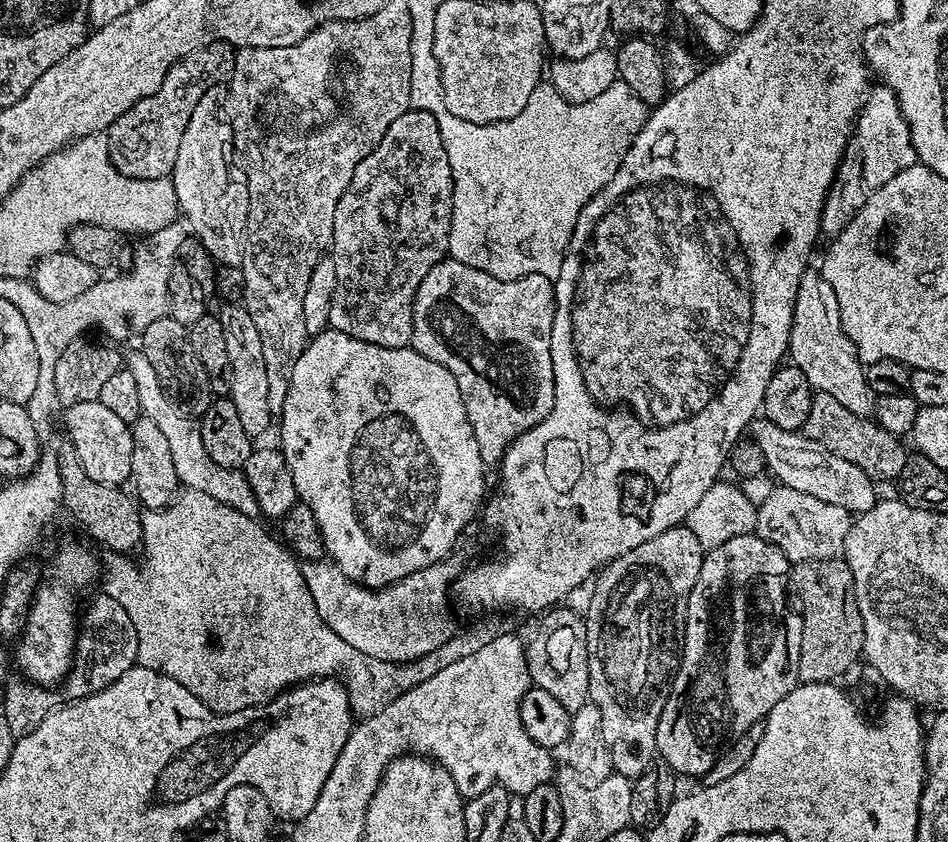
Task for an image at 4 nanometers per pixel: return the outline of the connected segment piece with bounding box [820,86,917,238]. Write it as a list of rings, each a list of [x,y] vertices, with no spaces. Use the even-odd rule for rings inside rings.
[[[887,86],[879,87],[873,87],[864,98],[864,108],[856,118],[852,137],[848,140],[834,182],[826,194],[820,219],[821,237],[834,238],[842,234],[842,230],[846,230],[846,226],[866,203],[871,192],[877,192],[882,186],[886,186],[886,182],[890,182],[890,178],[894,178],[894,174],[902,174],[902,170],[917,163],[910,126],[900,109],[894,90]]]

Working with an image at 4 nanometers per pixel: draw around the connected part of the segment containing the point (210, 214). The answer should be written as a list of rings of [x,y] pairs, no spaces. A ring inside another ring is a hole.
[[[223,84],[214,86],[198,98],[186,134],[178,145],[178,158],[170,177],[183,219],[188,220],[191,235],[200,241],[217,265],[244,262],[244,231],[248,225],[248,176],[232,146],[232,124],[226,115],[228,90]]]

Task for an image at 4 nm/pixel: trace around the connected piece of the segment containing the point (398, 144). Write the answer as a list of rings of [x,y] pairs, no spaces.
[[[417,108],[404,112],[402,118],[394,118],[390,122],[390,130],[386,130],[386,138],[358,162],[358,170],[354,170],[354,178],[350,178],[350,186],[338,198],[338,210],[334,210],[334,230],[332,231],[332,243],[330,255],[334,262],[334,274],[338,274],[338,286],[334,286],[334,302],[330,306],[329,328],[338,330],[342,334],[350,334],[362,342],[370,342],[374,346],[386,346],[387,348],[407,348],[412,342],[414,322],[414,298],[418,286],[422,286],[422,278],[430,274],[430,270],[439,260],[448,256],[448,243],[450,242],[450,226],[452,225],[452,199],[454,198],[454,182],[450,170],[450,158],[446,158],[446,146],[442,138],[442,130],[438,130],[438,122],[434,114],[423,112]]]

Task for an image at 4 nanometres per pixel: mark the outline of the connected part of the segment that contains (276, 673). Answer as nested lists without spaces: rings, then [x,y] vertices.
[[[184,490],[173,499],[167,508],[148,510],[143,513],[140,538],[142,549],[144,548],[144,561],[141,564],[135,564],[131,560],[133,557],[128,554],[108,554],[105,555],[105,560],[104,557],[102,560],[103,595],[117,600],[126,610],[126,614],[130,614],[130,622],[134,622],[134,630],[138,634],[136,659],[139,667],[158,670],[162,674],[174,678],[174,682],[186,686],[186,690],[190,690],[190,694],[197,696],[213,712],[246,710],[272,700],[281,692],[297,684],[317,678],[338,678],[340,683],[344,685],[344,689],[348,691],[348,702],[352,705],[353,717],[373,716],[378,714],[378,710],[382,710],[394,698],[398,698],[406,690],[418,686],[418,682],[426,682],[426,678],[434,678],[434,674],[438,674],[438,670],[446,670],[446,666],[458,662],[458,658],[467,658],[470,654],[474,654],[474,650],[482,650],[482,646],[486,646],[486,642],[501,635],[502,628],[500,628],[496,618],[486,618],[483,619],[486,621],[472,625],[465,632],[464,629],[456,631],[450,639],[442,642],[442,646],[438,646],[438,650],[426,654],[420,660],[411,660],[409,664],[395,664],[394,662],[386,662],[382,658],[370,658],[370,654],[362,654],[362,650],[354,650],[354,646],[342,642],[342,638],[338,638],[338,634],[334,634],[334,630],[330,630],[330,626],[326,626],[326,622],[322,622],[322,618],[304,585],[304,573],[301,565],[297,563],[291,552],[281,547],[275,539],[272,541],[256,523],[257,521],[253,517],[242,514],[225,504],[220,504],[214,498],[210,498],[210,494]]]

